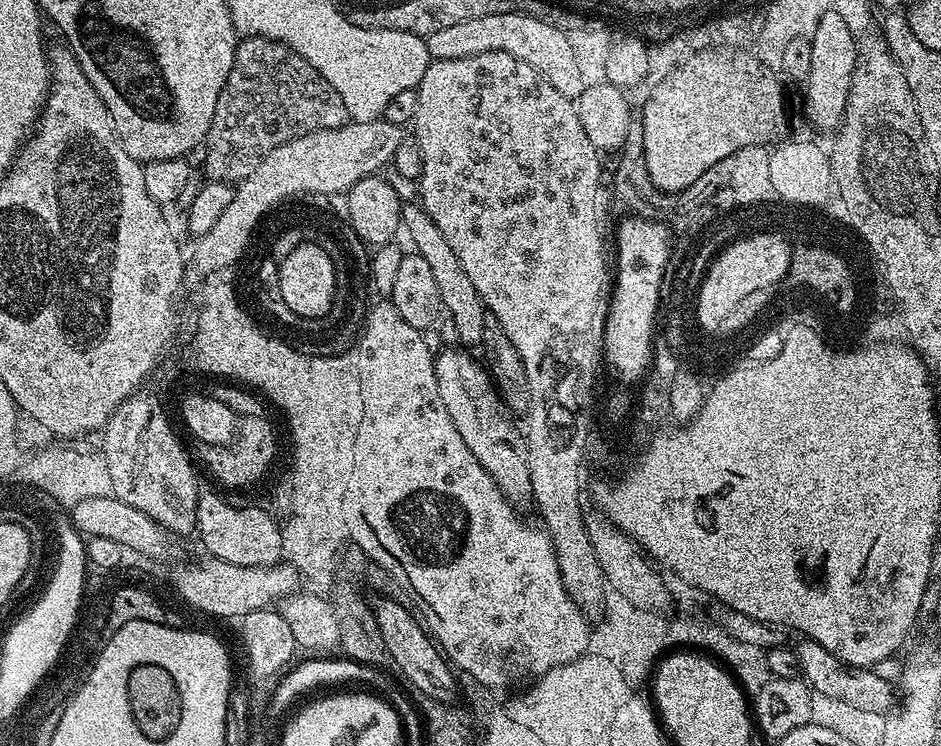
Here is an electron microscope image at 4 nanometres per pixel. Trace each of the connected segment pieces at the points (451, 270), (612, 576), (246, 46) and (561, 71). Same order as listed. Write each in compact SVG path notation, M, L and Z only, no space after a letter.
M405 203L401 207L401 225L413 242L413 249L420 254L429 265L435 275L441 295L443 309L449 312L452 324L459 338L466 344L481 345L485 334L485 314L487 309L477 290L474 289L474 282L462 267L461 260L454 254L453 247L450 246L442 230L419 203Z
M598 506L590 509L587 507L583 511L583 524L590 536L591 545L594 546L599 565L604 569L607 583L614 584L621 599L647 609L653 606L671 606L673 599L661 574L650 566L651 561L637 542L622 532L606 511Z
M244 36L237 43L234 66L230 66L226 86L218 94L218 106L206 137L205 177L236 186L248 179L276 147L312 131L340 128L345 123L346 113L338 106L336 91L305 56L280 40Z
M486 14L486 18L466 18L454 26L442 26L426 38L428 54L432 60L449 60L450 58L470 58L474 54L487 52L505 52L514 54L526 66L534 66L554 90L566 94L573 102L584 93L585 82L582 78L582 66L578 66L578 57L570 38L558 26L526 14Z

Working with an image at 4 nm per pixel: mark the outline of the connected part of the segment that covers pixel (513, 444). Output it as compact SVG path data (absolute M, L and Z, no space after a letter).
M460 350L439 353L435 357L435 376L438 378L440 397L452 415L458 434L462 434L466 446L470 446L482 466L496 479L505 496L531 497L532 480L525 433L516 429L517 421L513 413L505 404L487 367L479 362Z

